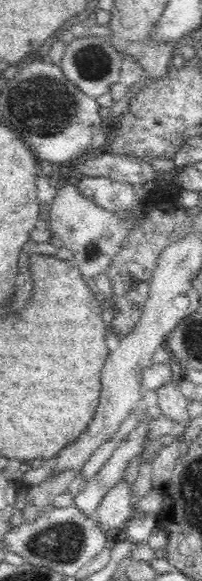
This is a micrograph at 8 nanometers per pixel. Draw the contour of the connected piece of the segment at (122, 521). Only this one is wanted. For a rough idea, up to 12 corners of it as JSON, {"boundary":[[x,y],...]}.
{"boundary":[[118,480],[95,518],[105,534],[120,533],[135,515],[131,483]]}

